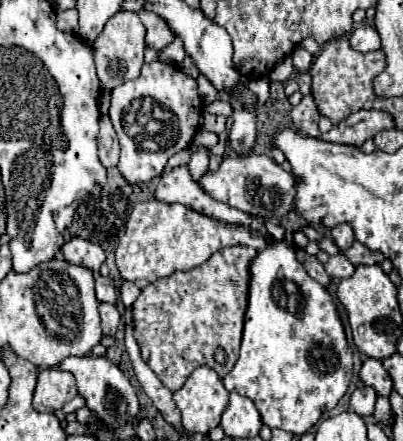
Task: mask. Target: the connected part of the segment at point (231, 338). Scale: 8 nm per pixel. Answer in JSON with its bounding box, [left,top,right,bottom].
[132,246,256,392]

